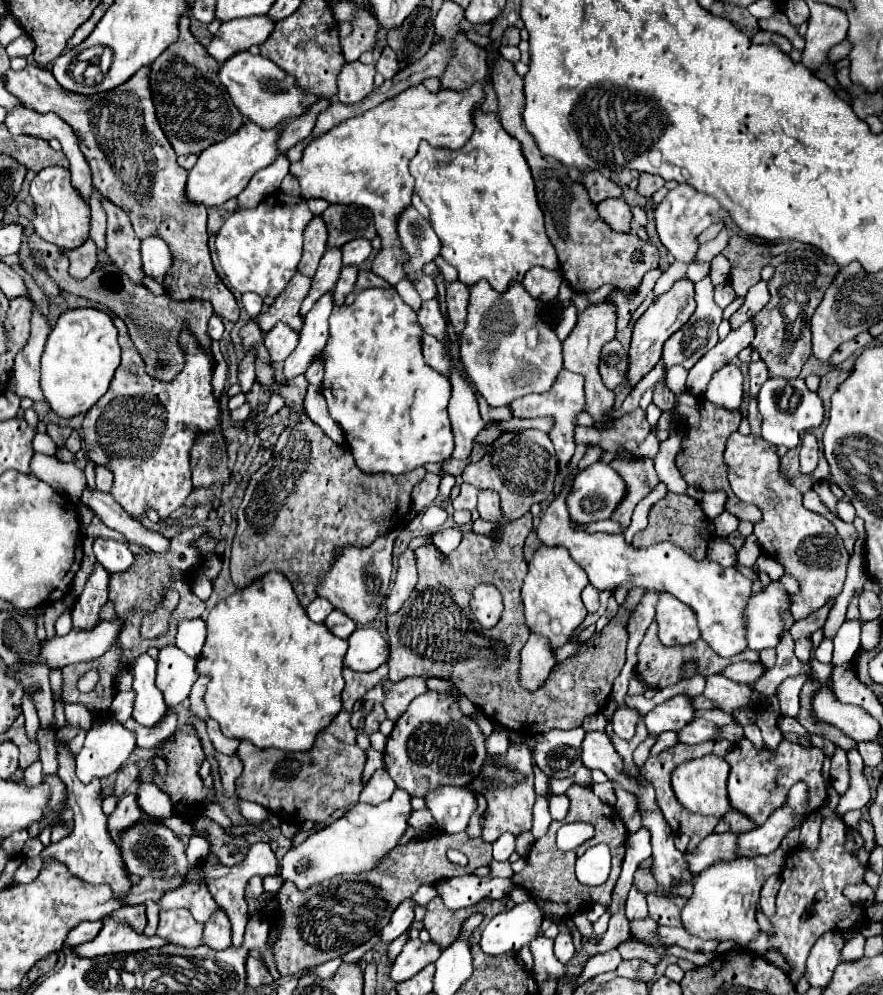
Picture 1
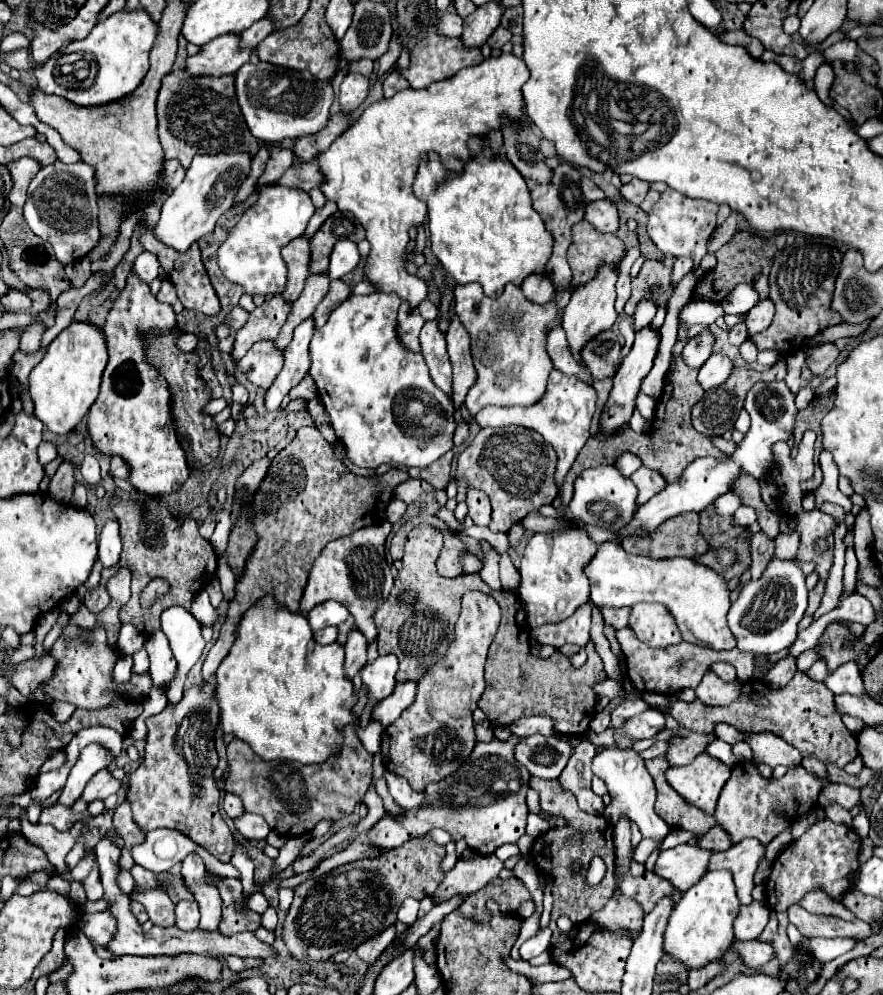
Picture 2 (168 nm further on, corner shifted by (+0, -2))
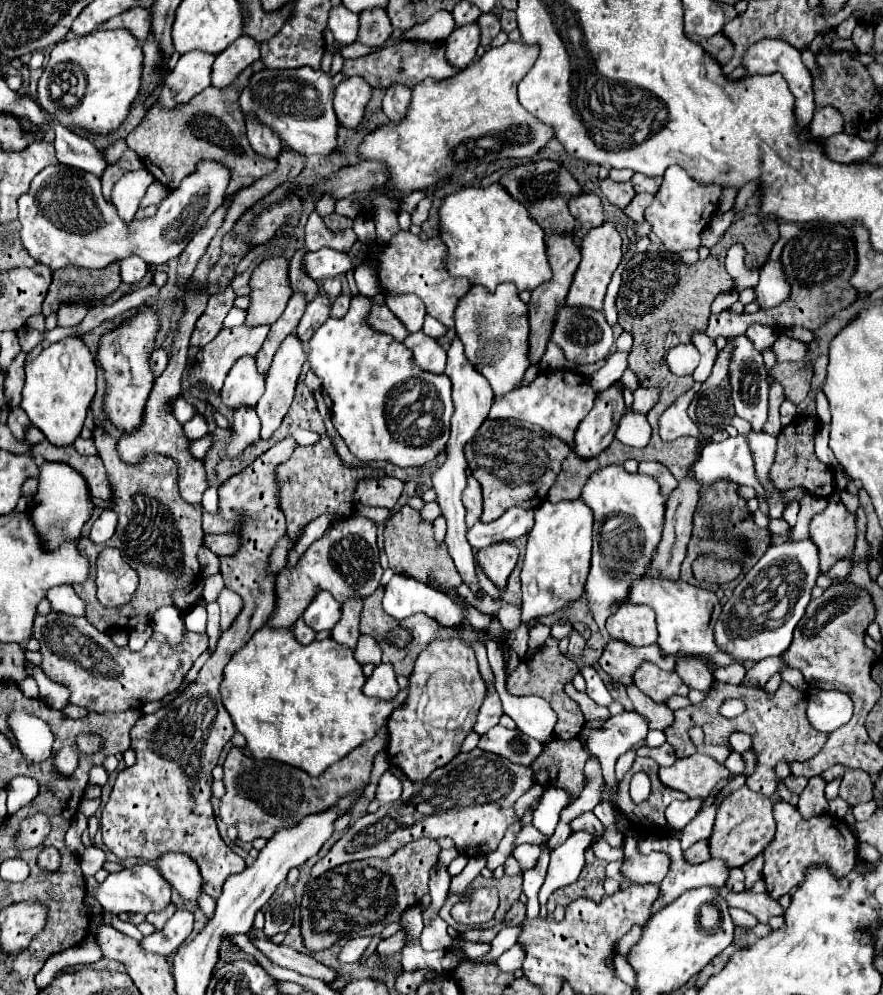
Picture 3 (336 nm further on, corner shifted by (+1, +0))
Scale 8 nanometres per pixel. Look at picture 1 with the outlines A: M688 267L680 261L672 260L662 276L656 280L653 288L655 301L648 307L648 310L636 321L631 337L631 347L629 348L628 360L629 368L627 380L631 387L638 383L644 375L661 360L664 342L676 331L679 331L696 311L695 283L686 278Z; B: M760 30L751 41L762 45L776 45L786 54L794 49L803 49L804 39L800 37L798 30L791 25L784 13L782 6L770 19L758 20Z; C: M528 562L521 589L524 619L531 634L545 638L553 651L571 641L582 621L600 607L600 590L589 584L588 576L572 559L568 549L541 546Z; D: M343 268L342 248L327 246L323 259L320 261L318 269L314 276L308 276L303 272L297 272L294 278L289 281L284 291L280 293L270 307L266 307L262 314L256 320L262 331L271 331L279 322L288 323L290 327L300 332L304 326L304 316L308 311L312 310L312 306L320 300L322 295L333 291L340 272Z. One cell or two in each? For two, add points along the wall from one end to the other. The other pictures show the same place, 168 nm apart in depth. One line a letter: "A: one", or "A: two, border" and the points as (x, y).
A: two, border (685, 278), (680, 278), (670, 288), (656, 297)
B: two, border (761, 30), (782, 34), (793, 47)
C: two, border (588, 583), (581, 591), (580, 598), (589, 612)
D: two, border (313, 276), (309, 290), (300, 305), (299, 312), (303, 316)

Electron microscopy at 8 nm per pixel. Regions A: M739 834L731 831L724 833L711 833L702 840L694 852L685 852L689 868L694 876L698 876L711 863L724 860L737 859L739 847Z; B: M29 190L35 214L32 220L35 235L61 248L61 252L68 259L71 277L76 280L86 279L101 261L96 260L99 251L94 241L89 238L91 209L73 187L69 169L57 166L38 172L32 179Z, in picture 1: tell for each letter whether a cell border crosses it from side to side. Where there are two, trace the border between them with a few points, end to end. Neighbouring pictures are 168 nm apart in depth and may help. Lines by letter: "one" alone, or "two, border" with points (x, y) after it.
A: one
B: two, border (88, 238), (75, 248), (61, 248)

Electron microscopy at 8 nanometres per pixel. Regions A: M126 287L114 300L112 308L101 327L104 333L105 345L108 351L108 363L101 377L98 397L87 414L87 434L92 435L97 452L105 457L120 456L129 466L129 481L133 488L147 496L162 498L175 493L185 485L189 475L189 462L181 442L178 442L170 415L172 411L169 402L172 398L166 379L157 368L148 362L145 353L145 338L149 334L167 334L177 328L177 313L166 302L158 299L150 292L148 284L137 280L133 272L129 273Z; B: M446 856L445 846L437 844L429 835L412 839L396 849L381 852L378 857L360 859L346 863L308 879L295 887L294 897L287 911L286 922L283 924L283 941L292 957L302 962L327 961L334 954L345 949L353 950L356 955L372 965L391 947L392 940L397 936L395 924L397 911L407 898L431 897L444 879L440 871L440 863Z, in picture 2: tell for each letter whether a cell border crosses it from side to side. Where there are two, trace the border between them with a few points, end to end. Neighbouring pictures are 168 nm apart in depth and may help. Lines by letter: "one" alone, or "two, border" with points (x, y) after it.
A: one
B: two, border (394, 925), (392, 924), (382, 932), (362, 941), (354, 950)

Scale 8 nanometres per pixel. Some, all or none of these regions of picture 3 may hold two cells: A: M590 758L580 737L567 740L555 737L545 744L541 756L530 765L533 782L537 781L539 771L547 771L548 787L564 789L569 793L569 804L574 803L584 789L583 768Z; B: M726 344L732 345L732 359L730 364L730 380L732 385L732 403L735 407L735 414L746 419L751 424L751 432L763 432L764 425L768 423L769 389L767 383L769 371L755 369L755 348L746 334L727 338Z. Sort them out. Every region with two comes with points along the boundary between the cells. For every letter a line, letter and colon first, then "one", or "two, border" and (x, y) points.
A: one
B: one

